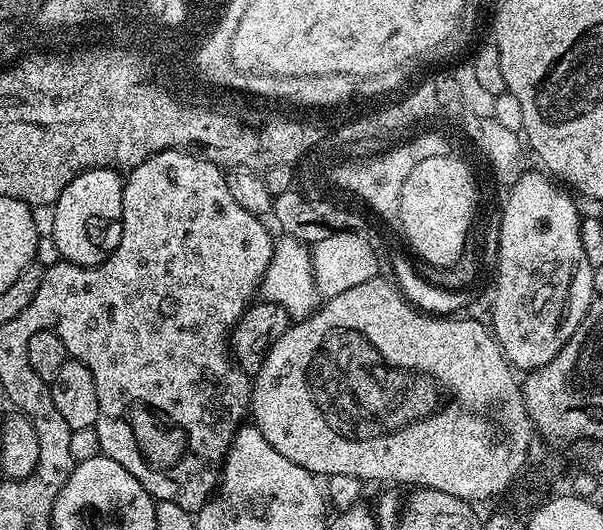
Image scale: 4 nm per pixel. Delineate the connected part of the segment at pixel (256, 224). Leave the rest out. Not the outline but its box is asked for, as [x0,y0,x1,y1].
[25,149,276,512]

